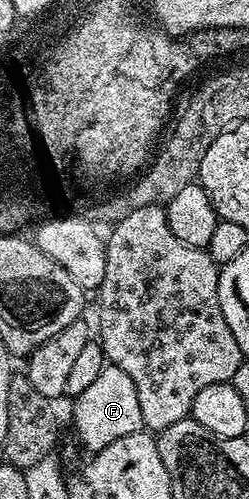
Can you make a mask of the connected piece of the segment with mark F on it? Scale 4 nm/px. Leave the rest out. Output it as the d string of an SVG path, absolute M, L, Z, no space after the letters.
M106 364L99 377L72 399L73 430L77 438L89 449L96 452L115 444L123 436L140 434L143 430L143 412L139 412L139 395L135 392L135 383L123 368Z

